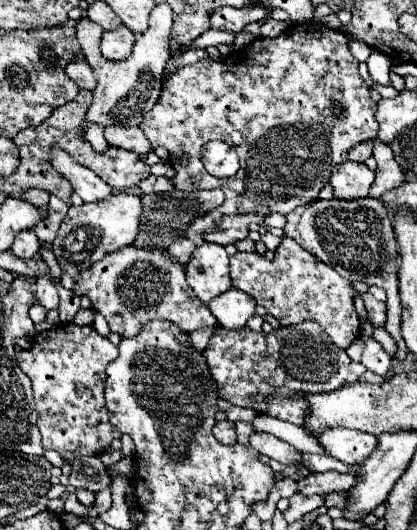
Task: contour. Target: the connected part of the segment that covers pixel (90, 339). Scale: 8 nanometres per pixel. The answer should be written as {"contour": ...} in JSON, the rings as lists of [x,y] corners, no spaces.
{"contour":[[[74,323],[38,333],[30,349],[20,351],[18,365],[34,383],[34,403],[44,449],[54,449],[62,457],[70,453],[100,455],[116,437],[122,437],[110,425],[104,405],[106,365],[116,357],[118,347],[108,337],[102,337],[92,325],[80,327]]]}

